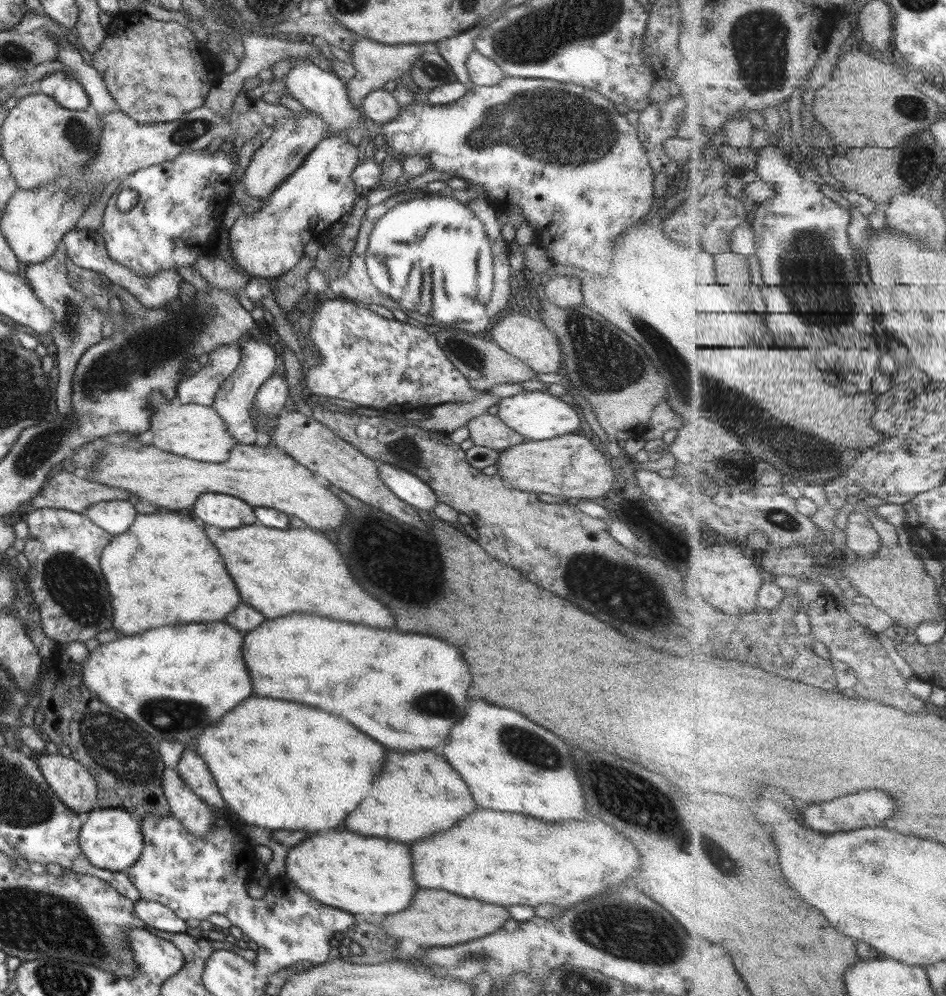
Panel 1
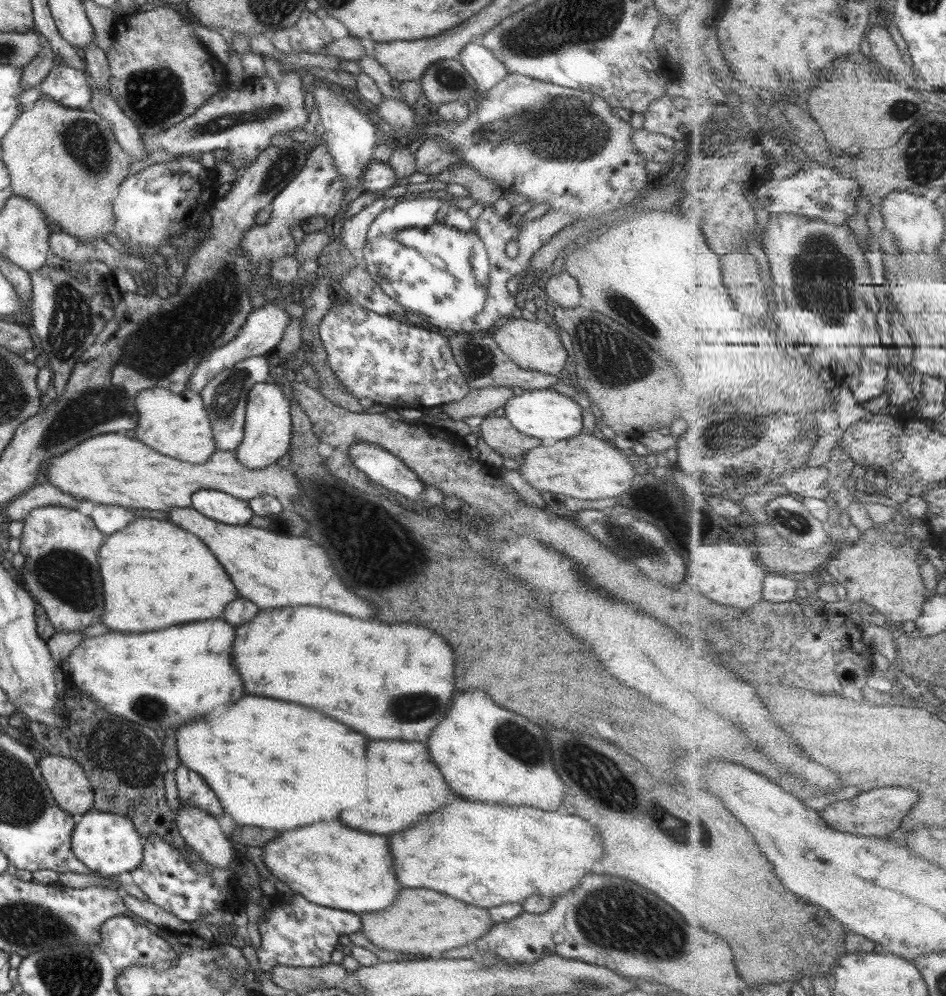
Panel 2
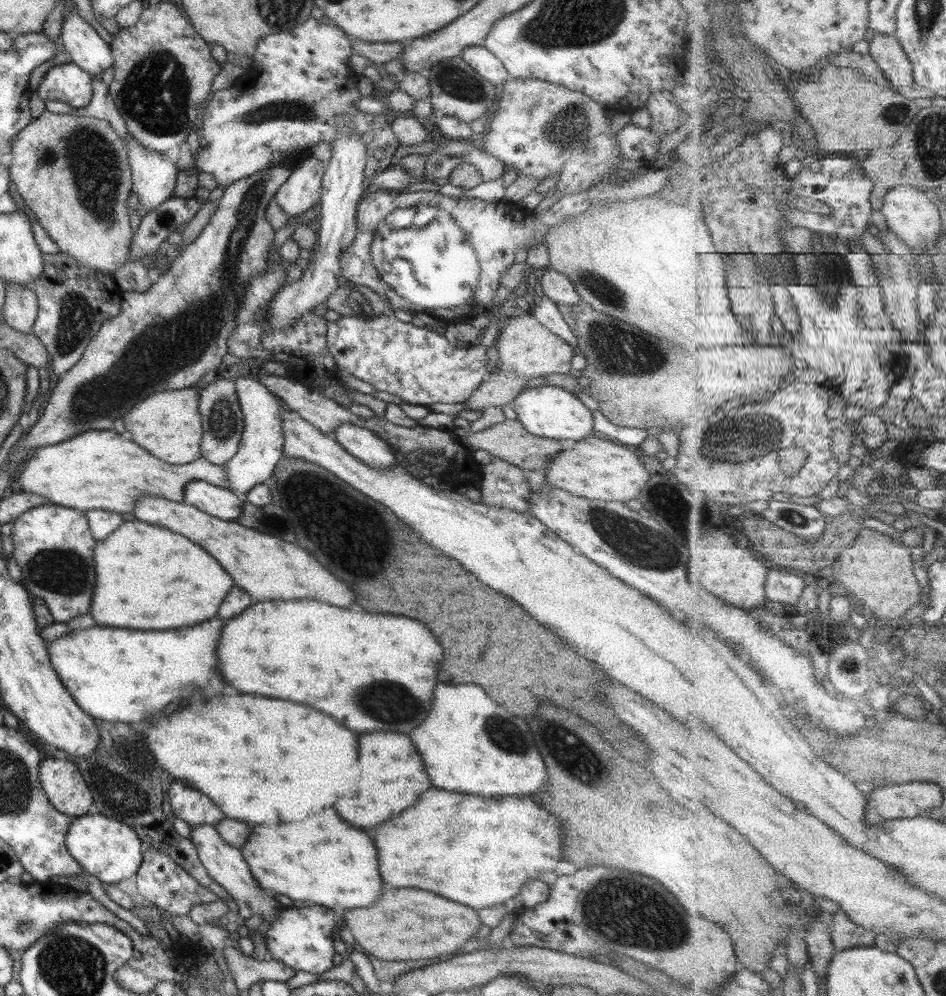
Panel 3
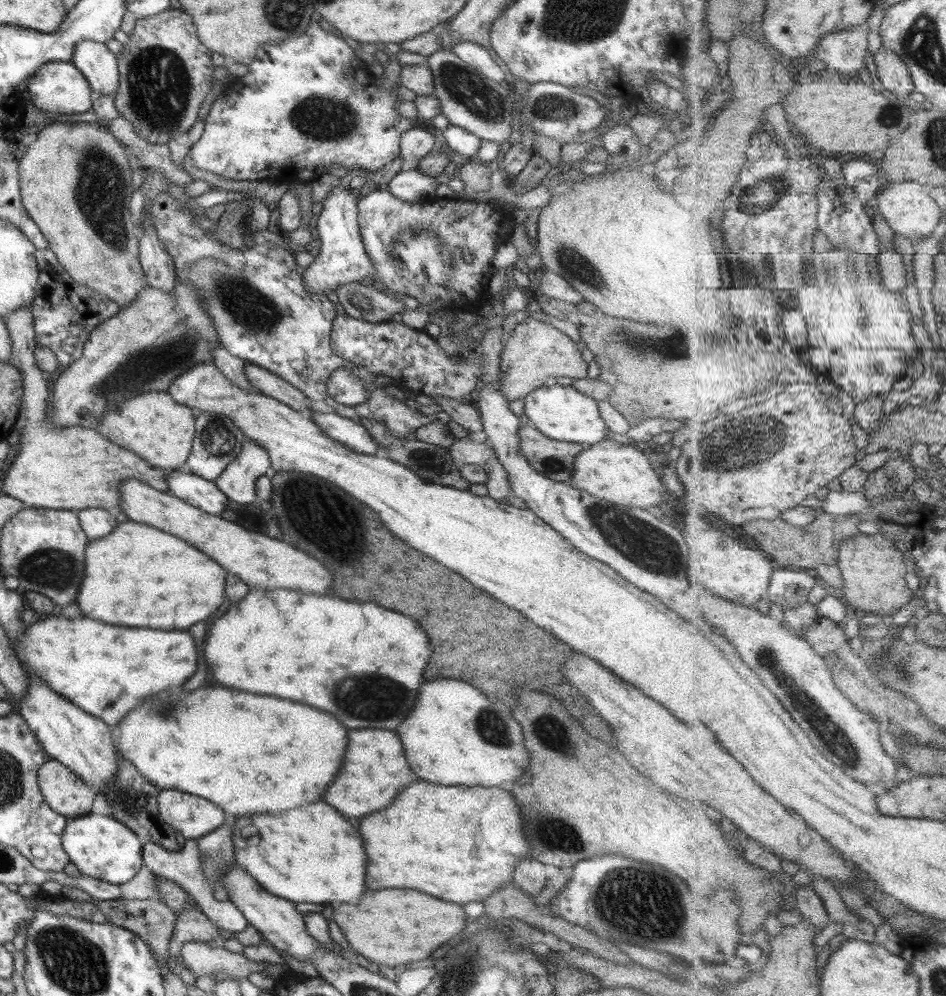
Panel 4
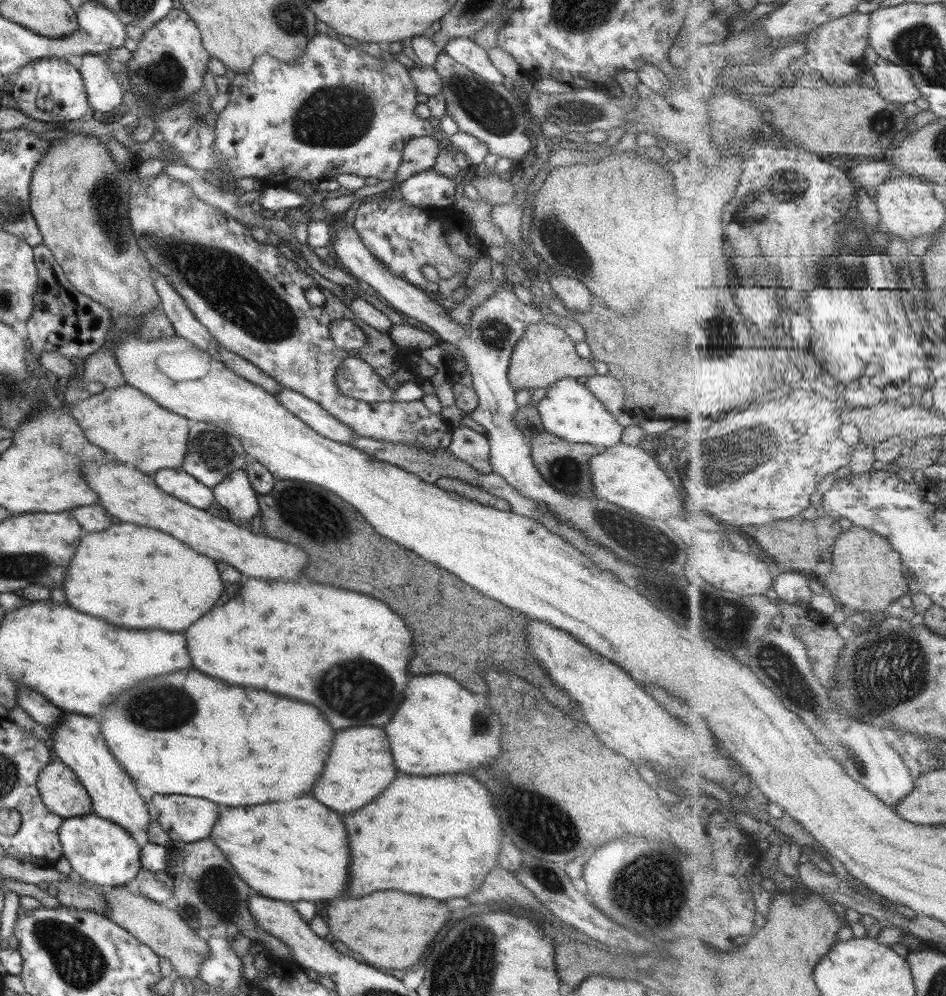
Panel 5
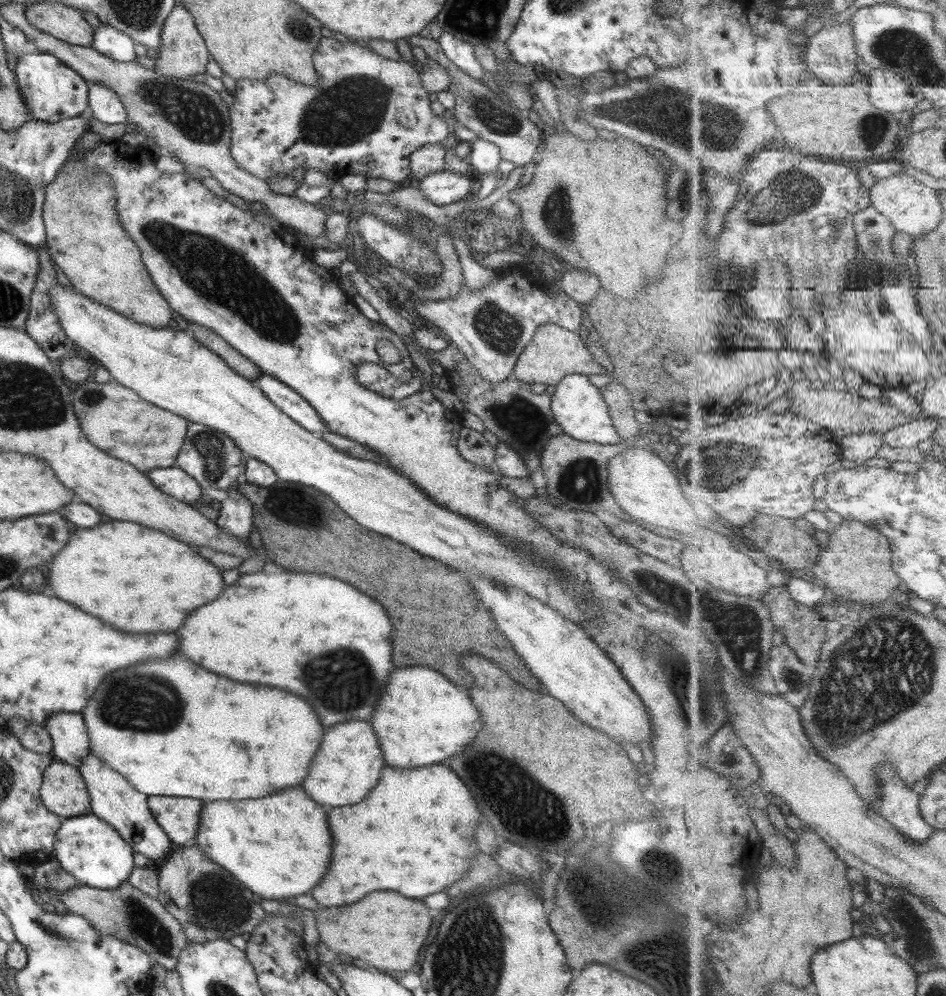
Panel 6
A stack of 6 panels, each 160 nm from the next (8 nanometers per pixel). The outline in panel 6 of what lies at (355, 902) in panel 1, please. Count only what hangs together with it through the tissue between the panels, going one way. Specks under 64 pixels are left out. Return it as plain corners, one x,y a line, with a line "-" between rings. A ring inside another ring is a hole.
285,788
279,794
257,800
219,800
204,803
195,845
215,864
233,874
237,882
242,883
255,895
256,900
281,901
313,890
313,886
317,886
317,882
323,878
331,856
327,816
319,804
313,804
313,800
303,794
301,788

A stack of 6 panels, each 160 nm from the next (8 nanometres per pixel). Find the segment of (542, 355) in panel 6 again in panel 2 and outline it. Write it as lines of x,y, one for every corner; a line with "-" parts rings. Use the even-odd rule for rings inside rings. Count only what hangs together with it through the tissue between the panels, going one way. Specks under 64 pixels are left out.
518,312
516,316
510,317
508,322
493,328
490,335
499,350
506,354
519,368
531,369
553,376
563,370
567,353
558,334
545,323
533,320
527,315
527,312
525,314
-
487,387
469,389
461,400
445,403
442,411
451,420
463,420
467,416
485,417
512,396
510,387

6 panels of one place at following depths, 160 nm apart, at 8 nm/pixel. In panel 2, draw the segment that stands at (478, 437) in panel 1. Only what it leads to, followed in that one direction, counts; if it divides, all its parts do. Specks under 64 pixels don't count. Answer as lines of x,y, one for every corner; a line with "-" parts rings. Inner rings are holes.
495,415
485,416
477,430
481,432
481,438
491,450
497,452
503,459
512,458
516,462
520,462
530,448
544,443
520,434
505,417

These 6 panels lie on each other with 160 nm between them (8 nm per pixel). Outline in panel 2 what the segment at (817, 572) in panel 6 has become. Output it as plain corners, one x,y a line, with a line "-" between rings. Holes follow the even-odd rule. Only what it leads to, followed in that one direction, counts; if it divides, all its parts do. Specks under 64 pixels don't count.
874,527
863,533
859,541
837,550
827,563
828,573
848,590
848,603
864,601
872,605
887,618
888,624
896,628
902,622
914,622
921,616
926,603
927,588
921,578
918,550
911,544
891,545
882,540
883,534

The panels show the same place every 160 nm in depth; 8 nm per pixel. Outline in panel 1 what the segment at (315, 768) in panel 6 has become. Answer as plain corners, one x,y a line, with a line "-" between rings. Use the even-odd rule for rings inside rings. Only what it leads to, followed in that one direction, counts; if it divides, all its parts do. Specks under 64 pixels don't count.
389,752
385,756
381,782
377,782
377,786
375,814
371,802
361,804
369,808
369,812
363,808
349,812
345,818
347,830
357,832
361,836
377,836
409,844
419,838
429,838
437,832
449,830
478,808
461,776
442,756
437,756
433,752
-
377,786
387,786
387,792
385,788
-
383,798
387,800
387,804
383,802

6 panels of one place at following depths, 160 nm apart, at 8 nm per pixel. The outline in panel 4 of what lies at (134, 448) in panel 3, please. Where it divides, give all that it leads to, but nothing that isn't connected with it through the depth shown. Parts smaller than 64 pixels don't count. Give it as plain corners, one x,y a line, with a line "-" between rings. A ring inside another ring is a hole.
16,308
6,314
4,321
11,344
9,363
17,369
23,383
20,409
13,428
19,429
20,435
1,481
4,496
11,496
29,508
79,512
87,508
119,507
119,480
134,478
158,492
169,493
165,484
169,470
153,470
142,458
115,446
95,430
80,426
61,428
47,421
47,374
35,364
33,347
37,342
31,308

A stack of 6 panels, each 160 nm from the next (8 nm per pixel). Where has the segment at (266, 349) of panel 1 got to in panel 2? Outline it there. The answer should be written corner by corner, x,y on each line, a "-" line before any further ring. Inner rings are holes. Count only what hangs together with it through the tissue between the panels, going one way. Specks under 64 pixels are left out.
264,355
250,356
236,362
231,368
227,368
216,374
205,388
200,392
202,403
204,404
205,410
208,412
209,420
211,423
212,435
216,444
217,451
235,451
242,441
244,432
244,420
246,411
246,398
252,386
255,383
265,383
267,380
272,379
271,370
267,366
267,357

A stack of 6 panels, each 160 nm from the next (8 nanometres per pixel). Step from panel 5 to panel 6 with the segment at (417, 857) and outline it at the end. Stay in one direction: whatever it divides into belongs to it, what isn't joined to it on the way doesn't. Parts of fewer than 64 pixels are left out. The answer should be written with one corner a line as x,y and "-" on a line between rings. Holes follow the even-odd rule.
441,763
419,768
384,766
381,778
355,806
333,808
329,814
333,854
325,878
313,888
313,898
321,906
337,906
361,900
373,890
393,890
407,898
425,898
441,892
466,874
478,853
473,830
483,820
471,792
455,773

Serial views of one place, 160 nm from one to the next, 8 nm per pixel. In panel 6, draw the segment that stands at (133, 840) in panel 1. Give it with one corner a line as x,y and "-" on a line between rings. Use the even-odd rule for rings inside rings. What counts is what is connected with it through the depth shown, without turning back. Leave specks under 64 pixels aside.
87,813
62,820
54,836
53,858
81,885
101,890
117,888
134,869
134,850
106,822

